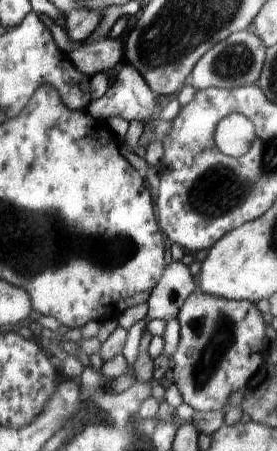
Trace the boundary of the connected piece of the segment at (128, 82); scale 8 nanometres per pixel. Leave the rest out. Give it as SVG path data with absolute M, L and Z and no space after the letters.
M122 61L115 75L117 80L107 89L105 95L89 102L86 108L89 114L96 119L121 116L129 123L143 121L144 130L150 129L156 123L151 119L157 108L154 91L146 85L139 71L125 61Z

